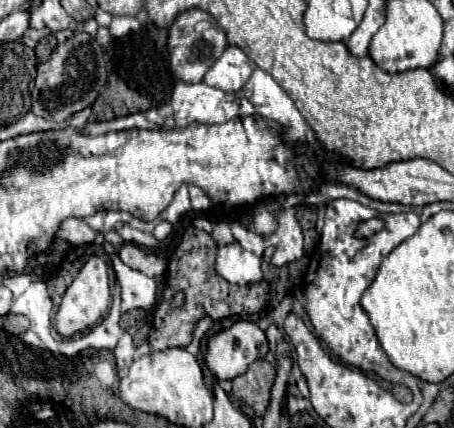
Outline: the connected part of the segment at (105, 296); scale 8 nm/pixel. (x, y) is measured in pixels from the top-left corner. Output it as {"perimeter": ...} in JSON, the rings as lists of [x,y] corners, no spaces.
{"perimeter":[[[91,256],[85,266],[79,270],[79,274],[73,278],[71,286],[63,292],[61,306],[55,312],[53,326],[63,338],[71,338],[87,328],[91,328],[111,306],[111,288],[109,288],[109,272],[107,264],[99,256]]]}

